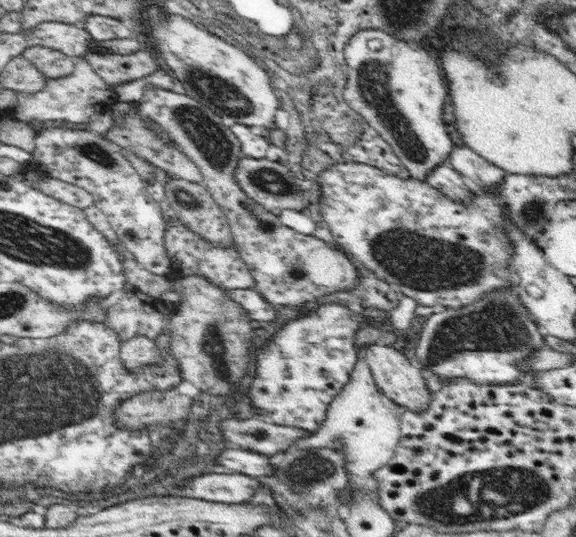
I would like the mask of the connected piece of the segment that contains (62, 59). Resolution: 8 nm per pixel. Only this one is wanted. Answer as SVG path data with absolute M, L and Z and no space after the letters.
M28 47L24 50L23 56L48 78L66 77L75 68L74 57L48 47Z

